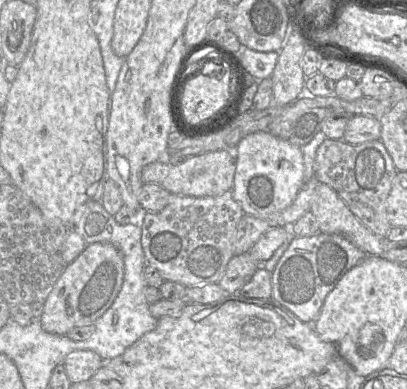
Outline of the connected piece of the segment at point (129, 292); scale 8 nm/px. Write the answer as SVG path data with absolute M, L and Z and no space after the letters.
M89 201L80 206L73 218L70 230L77 232L87 245L93 243L110 243L121 253L124 260L124 279L121 290L111 307L95 321L95 331L86 340L76 341L78 350L92 350L104 361L116 358L135 343L145 333L156 328L158 319L149 311L149 303L144 295L147 286L144 278L146 259L141 245L142 228L139 220L120 225L114 216L109 214L100 201Z

